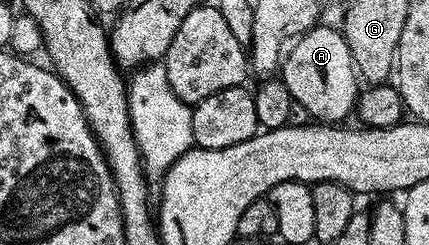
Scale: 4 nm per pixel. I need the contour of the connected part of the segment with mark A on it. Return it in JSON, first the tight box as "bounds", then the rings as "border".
{"bounds":[281,25,361,125],"border":[[[316,25],[305,34],[299,36],[290,44],[285,58],[281,64],[281,78],[283,84],[296,103],[305,105],[308,116],[320,123],[339,125],[344,122],[347,114],[354,112],[357,107],[357,96],[361,90],[360,80],[357,78],[355,62],[349,53],[349,45],[345,41],[342,30]]]}

